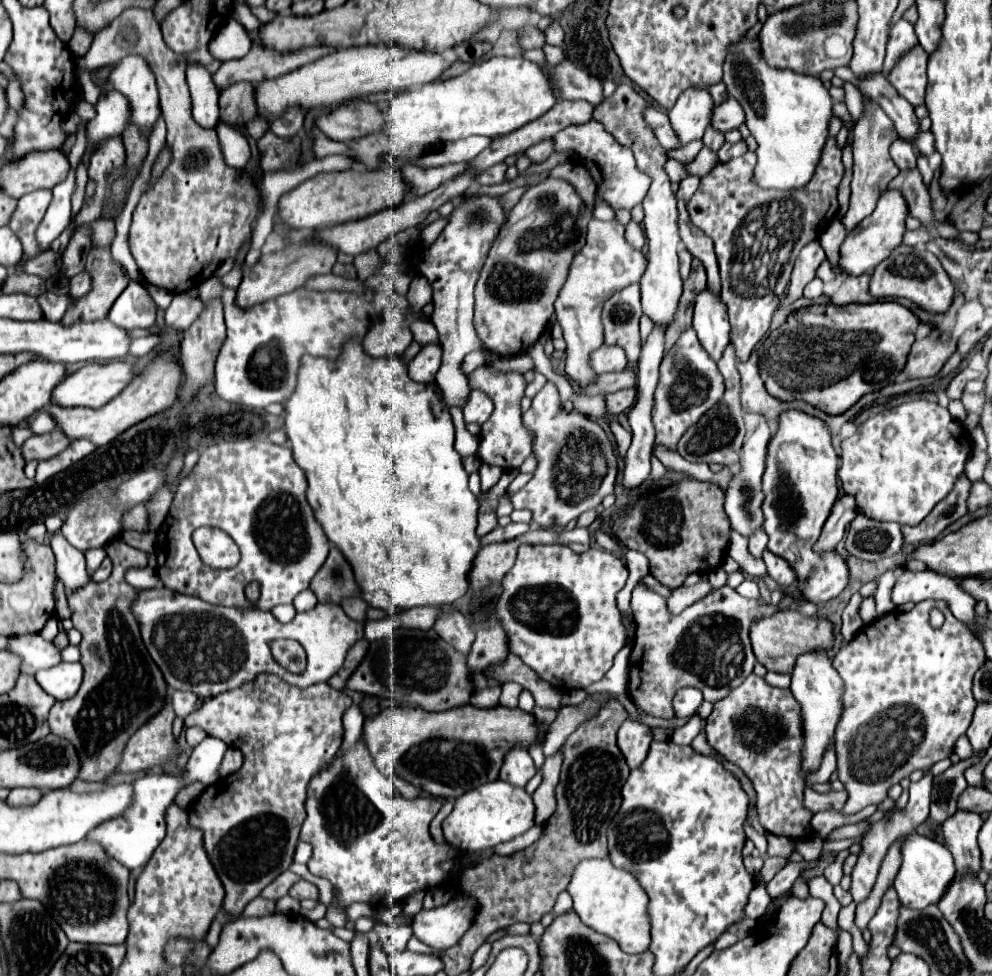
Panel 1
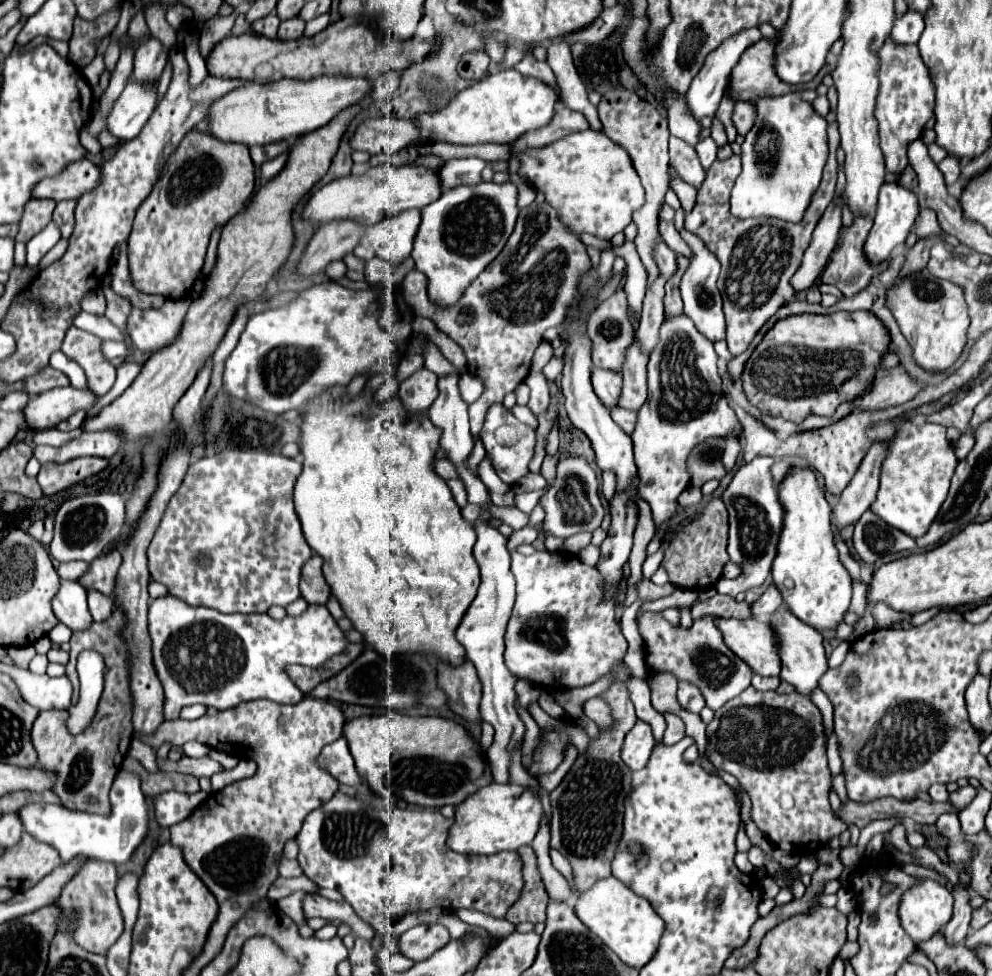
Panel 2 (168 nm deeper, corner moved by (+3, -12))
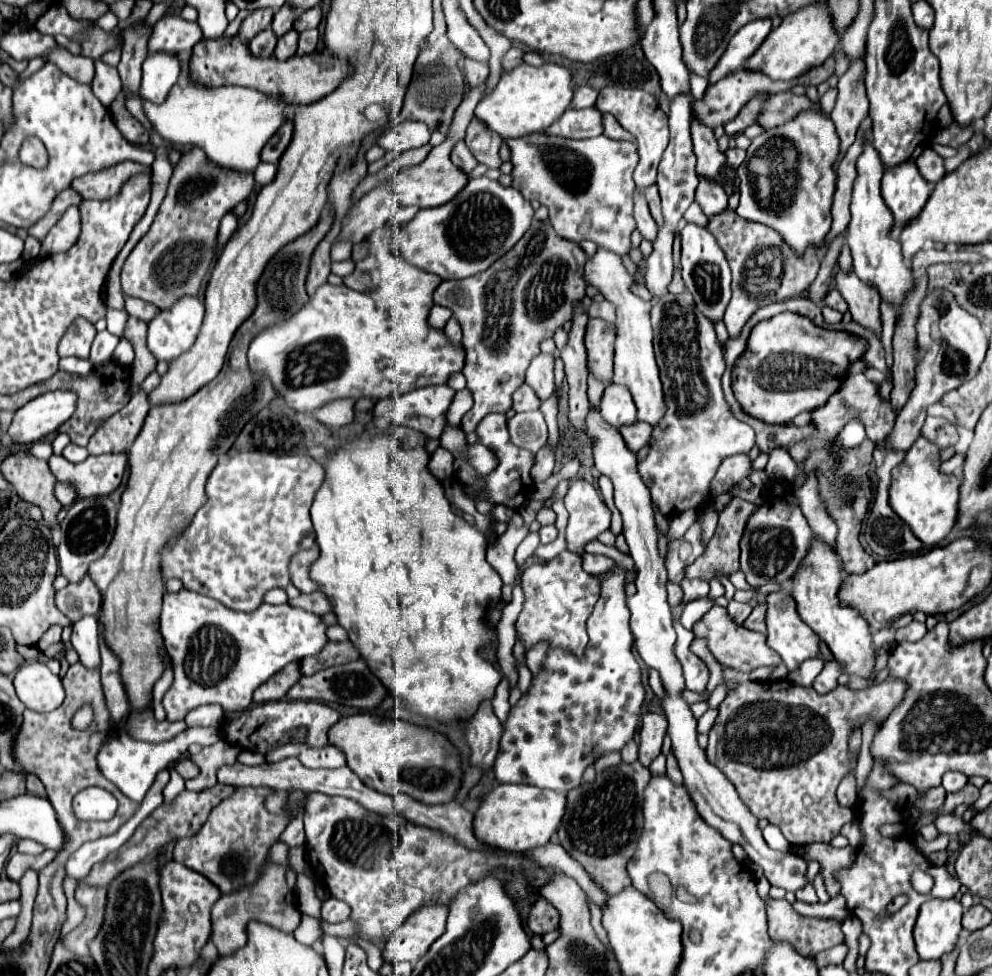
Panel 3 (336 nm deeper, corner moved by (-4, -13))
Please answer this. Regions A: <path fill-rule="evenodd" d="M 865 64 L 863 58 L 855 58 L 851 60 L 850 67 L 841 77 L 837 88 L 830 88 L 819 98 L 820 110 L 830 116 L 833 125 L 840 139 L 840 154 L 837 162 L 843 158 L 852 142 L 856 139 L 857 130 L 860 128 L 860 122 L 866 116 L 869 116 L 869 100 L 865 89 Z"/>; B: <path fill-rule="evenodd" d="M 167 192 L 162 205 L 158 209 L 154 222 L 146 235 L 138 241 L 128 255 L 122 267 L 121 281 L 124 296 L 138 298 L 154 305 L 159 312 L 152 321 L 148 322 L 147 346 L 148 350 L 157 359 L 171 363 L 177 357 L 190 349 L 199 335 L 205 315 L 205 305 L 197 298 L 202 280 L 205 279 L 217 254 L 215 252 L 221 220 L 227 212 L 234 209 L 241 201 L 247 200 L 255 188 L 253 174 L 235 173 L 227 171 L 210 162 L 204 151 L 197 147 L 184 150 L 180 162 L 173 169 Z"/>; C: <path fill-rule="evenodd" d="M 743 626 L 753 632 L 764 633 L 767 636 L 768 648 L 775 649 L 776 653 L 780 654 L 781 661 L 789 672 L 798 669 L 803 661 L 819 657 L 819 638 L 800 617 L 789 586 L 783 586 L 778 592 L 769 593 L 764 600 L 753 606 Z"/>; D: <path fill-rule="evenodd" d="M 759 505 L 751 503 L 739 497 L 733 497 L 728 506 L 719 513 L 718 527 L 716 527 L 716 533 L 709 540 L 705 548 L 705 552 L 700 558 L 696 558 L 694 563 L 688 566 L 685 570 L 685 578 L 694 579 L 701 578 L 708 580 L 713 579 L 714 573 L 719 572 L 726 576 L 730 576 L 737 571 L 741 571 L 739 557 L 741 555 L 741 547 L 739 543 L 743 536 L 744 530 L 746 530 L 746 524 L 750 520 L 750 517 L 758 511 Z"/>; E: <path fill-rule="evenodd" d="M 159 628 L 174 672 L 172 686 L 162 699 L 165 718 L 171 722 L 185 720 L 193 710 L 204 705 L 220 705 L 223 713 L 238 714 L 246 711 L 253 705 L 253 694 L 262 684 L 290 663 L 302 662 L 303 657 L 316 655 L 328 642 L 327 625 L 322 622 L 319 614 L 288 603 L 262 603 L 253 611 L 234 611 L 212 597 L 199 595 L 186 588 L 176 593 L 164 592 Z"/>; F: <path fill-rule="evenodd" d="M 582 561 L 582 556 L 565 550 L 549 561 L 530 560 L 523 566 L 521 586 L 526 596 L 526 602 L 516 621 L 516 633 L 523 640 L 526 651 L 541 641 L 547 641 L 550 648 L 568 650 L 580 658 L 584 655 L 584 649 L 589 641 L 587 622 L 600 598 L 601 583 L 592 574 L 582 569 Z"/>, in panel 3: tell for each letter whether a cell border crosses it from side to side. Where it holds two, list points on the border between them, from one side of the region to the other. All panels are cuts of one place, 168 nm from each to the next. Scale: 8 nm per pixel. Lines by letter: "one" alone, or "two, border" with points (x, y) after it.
A: two, border (837, 88), (836, 100), (829, 113), (830, 115)
B: two, border (196, 297), (184, 295), (171, 307), (159, 310)
C: two, border (763, 600), (764, 617), (766, 634)
D: one
E: one
F: one

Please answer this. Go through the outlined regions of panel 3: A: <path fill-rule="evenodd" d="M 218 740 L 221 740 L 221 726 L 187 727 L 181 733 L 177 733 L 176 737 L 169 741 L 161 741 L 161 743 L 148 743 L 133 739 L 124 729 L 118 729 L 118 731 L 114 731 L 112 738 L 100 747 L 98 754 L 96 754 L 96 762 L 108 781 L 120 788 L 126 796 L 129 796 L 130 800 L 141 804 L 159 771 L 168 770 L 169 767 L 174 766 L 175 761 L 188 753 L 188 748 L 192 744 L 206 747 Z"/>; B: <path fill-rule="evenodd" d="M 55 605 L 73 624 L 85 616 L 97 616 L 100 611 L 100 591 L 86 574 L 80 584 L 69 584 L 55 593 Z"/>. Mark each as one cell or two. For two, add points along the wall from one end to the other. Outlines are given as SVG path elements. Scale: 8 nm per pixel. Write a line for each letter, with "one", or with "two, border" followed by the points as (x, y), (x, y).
A: one
B: one

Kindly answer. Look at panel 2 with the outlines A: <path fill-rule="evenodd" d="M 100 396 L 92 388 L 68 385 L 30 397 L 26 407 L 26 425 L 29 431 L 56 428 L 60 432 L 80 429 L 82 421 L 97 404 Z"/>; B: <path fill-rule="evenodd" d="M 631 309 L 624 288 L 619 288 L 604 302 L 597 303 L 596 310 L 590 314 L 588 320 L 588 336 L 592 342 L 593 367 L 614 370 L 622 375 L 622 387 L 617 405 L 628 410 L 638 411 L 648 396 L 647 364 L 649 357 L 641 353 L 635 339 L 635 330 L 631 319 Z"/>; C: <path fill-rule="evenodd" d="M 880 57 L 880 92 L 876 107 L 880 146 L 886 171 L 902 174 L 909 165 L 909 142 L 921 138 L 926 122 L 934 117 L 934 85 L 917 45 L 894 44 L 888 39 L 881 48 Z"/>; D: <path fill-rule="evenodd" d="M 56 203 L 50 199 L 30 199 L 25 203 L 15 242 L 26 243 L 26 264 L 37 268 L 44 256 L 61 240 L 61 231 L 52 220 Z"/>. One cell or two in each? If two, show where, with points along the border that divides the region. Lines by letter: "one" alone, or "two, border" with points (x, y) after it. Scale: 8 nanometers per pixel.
A: two, border (85, 412), (78, 410), (72, 416), (63, 419), (56, 427)
B: two, border (634, 338), (627, 348), (621, 372)
C: one
D: two, border (51, 218), (38, 232), (25, 242)

